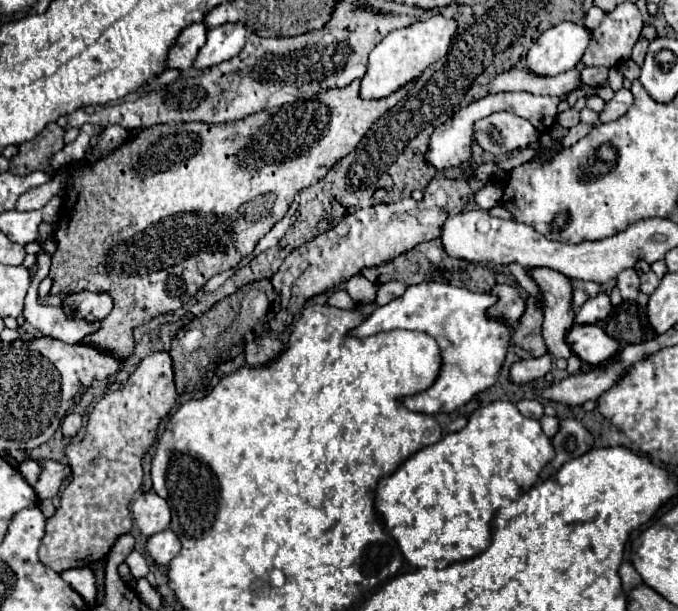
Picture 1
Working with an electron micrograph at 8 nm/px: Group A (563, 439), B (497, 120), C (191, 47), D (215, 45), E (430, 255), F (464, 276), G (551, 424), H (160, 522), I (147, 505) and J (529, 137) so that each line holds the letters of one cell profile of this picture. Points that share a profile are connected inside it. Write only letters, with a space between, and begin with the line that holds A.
A
B J
C
D
E F
G
H I

